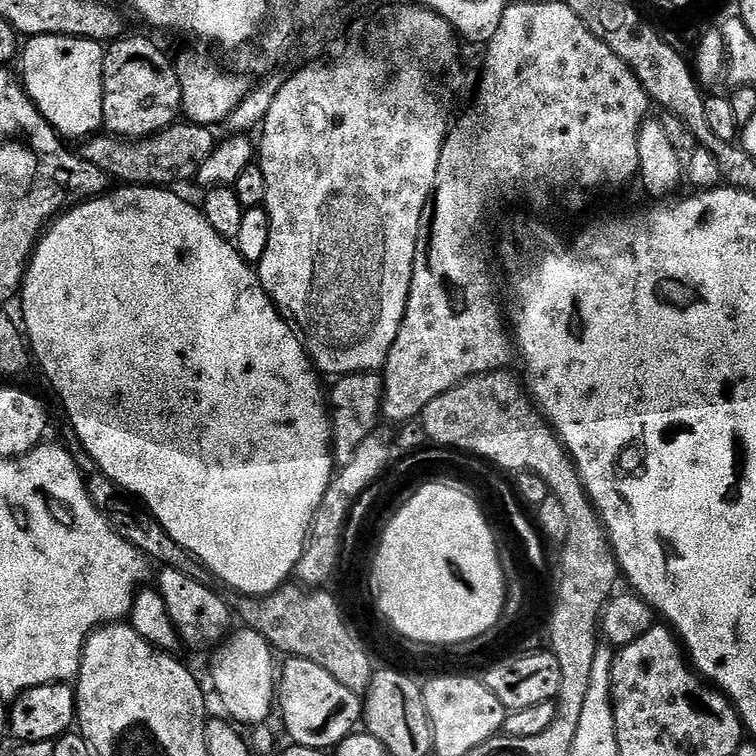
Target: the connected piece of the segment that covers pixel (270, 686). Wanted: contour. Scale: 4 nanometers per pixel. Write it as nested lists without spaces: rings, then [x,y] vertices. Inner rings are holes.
[[[244,626],[226,636],[213,651],[212,682],[214,688],[228,712],[227,717],[235,723],[245,726],[260,726],[268,722],[270,712],[276,704],[278,690],[278,672],[274,666],[276,658],[272,646],[257,631]]]

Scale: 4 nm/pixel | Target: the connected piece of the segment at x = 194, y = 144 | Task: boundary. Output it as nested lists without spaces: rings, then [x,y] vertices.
[[[177,122],[161,132],[155,132],[152,136],[145,136],[142,140],[125,140],[111,134],[97,134],[89,136],[83,141],[82,155],[84,159],[94,162],[98,170],[102,170],[113,181],[124,186],[139,186],[141,188],[168,188],[169,186],[180,186],[183,180],[195,181],[199,174],[199,168],[206,158],[215,150],[218,137],[215,136],[211,127],[194,124],[191,122]]]

